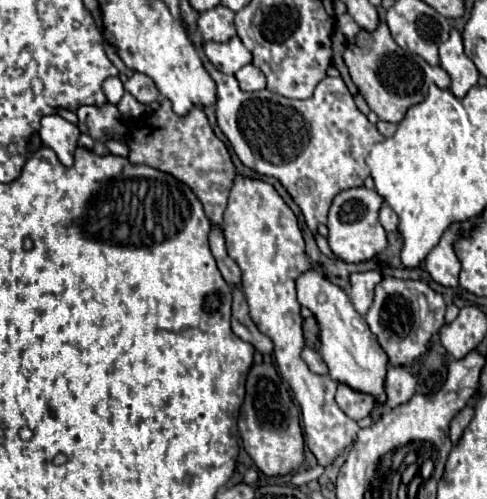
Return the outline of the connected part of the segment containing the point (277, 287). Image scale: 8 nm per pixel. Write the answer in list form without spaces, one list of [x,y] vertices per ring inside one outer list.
[[[244,175],[234,177],[228,207],[224,211],[224,239],[228,255],[242,271],[242,289],[250,305],[250,317],[256,327],[274,341],[274,357],[280,375],[288,381],[302,409],[304,431],[310,451],[318,463],[328,465],[348,443],[356,439],[360,427],[334,401],[336,383],[330,377],[320,377],[308,369],[300,357],[306,341],[302,331],[300,303],[296,299],[296,279],[312,269],[304,251],[304,239],[296,223],[296,215],[284,203],[274,185]]]

